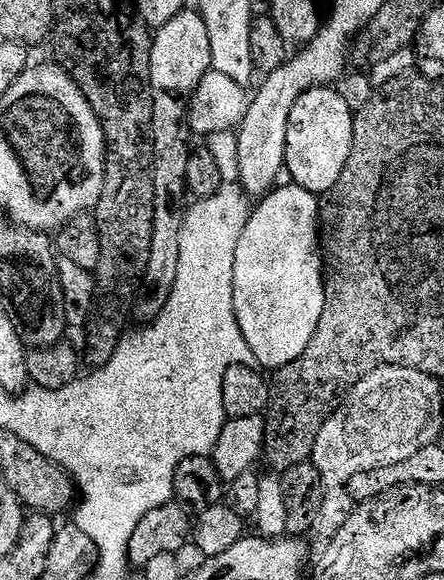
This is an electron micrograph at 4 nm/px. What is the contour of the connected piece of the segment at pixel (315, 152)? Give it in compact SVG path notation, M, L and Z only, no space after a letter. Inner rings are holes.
M326 85L311 86L294 99L286 116L284 162L287 174L290 173L291 177L289 178L295 184L311 192L313 187L320 183L320 179L327 179L326 171L328 168L334 167L336 151L349 133L348 123L345 122L345 113L348 110L349 107L341 92L337 88Z

